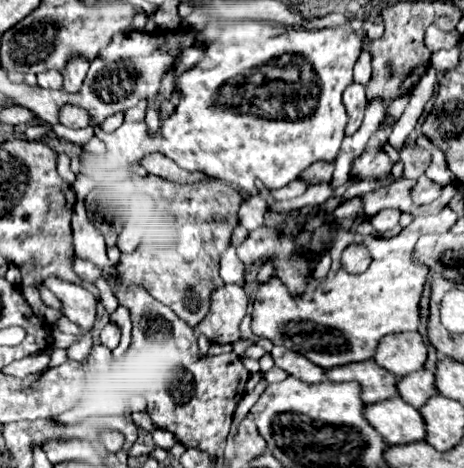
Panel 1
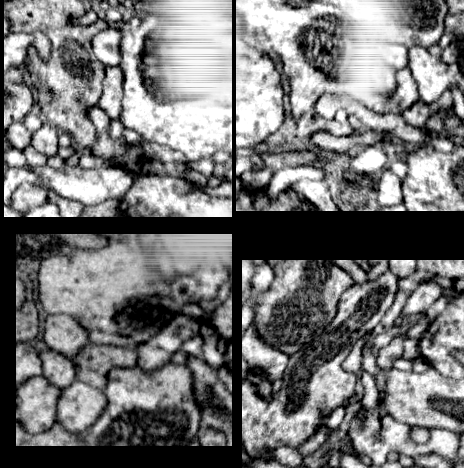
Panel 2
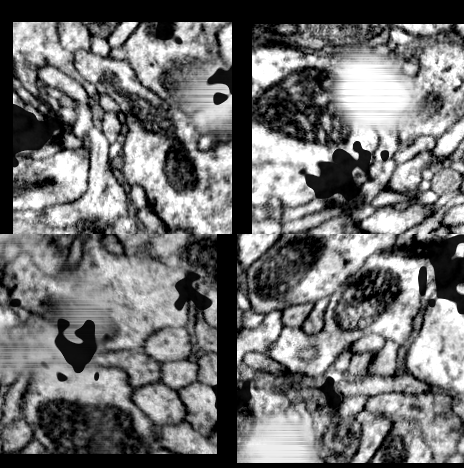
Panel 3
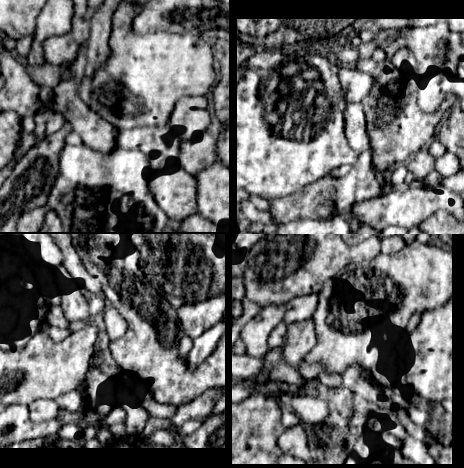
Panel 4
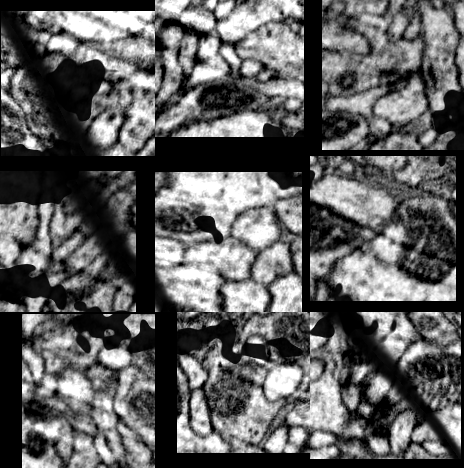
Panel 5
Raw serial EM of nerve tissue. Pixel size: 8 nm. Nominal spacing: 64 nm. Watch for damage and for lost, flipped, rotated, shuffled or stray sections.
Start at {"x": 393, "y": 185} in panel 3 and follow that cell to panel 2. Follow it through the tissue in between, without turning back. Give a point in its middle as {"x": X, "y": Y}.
{"x": 71, "y": 80}

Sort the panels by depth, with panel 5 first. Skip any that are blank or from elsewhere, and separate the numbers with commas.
5, 4, 2, 3, 1

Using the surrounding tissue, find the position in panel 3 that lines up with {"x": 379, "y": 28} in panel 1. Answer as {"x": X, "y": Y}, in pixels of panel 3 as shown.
{"x": 418, "y": 68}

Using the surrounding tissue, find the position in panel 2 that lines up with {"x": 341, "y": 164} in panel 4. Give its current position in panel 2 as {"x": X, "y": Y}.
{"x": 127, "y": 127}

